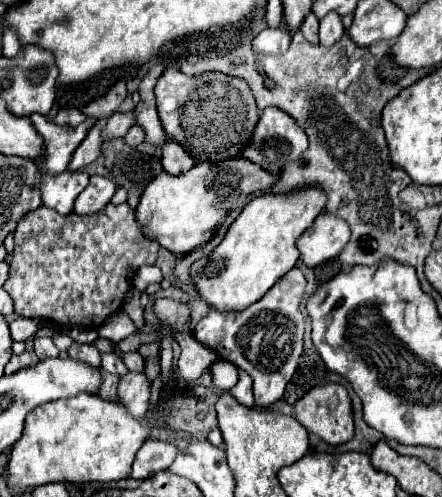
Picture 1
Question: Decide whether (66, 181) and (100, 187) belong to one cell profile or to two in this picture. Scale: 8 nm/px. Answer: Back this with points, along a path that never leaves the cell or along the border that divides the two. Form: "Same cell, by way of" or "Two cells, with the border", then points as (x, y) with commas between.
Two cells, with the border (73, 213), (75, 200), (89, 185), (90, 177)

